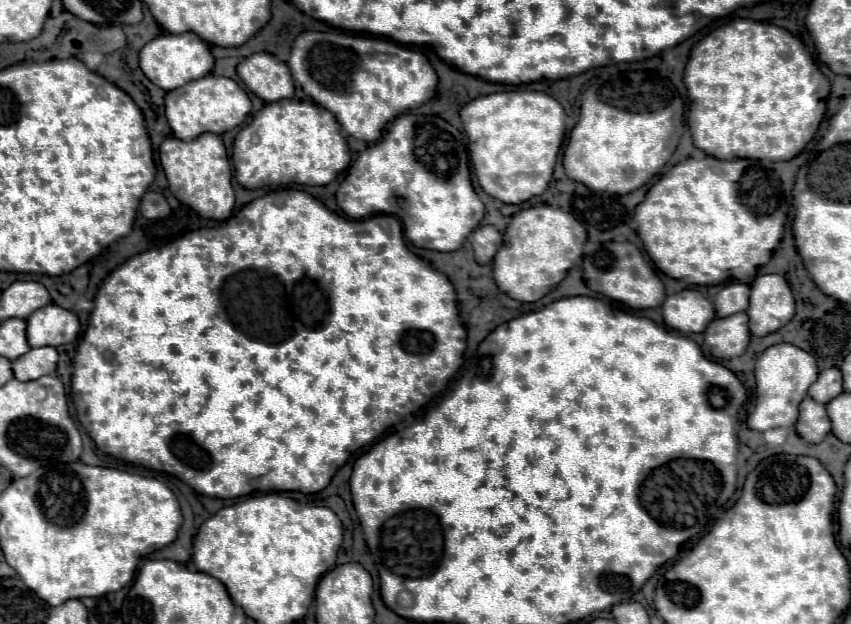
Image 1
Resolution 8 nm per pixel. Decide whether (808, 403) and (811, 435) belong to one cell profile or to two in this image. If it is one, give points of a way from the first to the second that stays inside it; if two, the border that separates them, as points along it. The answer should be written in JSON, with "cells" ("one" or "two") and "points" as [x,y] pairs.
{"cells":"one","points":[[802,419]]}

